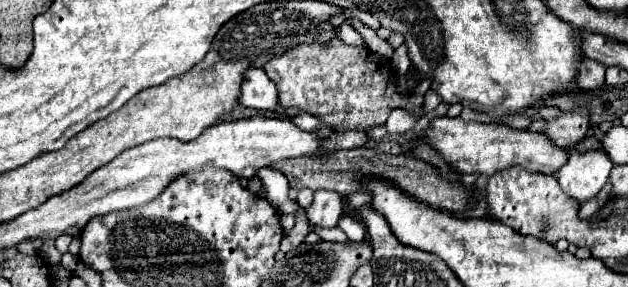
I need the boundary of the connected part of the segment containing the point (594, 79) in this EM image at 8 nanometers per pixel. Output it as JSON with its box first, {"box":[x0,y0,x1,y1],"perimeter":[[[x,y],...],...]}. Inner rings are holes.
{"box":[577,60,605,90],"perimeter":[[[587,60],[581,64],[581,72],[577,76],[577,84],[583,90],[597,90],[605,84],[605,66],[595,62],[595,60]]]}

